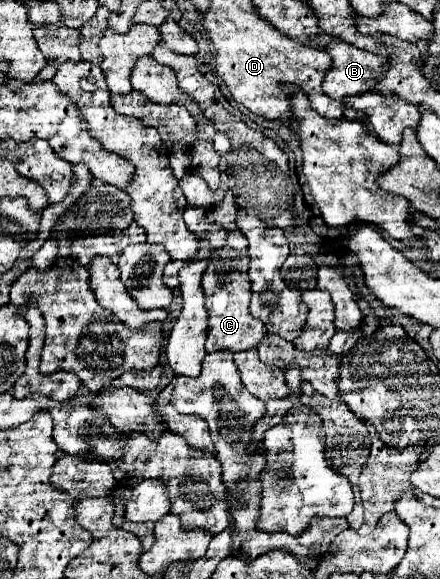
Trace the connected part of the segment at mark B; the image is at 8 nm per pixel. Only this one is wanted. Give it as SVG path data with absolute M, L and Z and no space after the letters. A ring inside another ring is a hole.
M341 40L329 44L327 52L333 58L333 68L325 76L323 92L333 100L375 90L379 78L383 78L387 70L385 56L359 50Z

